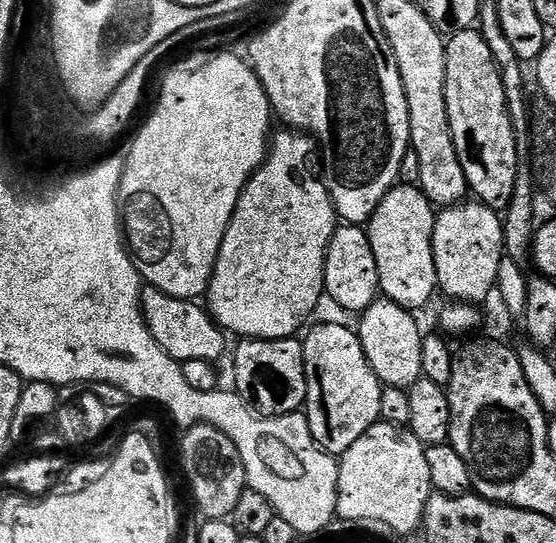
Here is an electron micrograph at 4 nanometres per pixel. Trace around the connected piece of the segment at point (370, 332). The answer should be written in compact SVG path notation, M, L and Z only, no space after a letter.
M379 298L361 313L356 331L364 346L364 354L372 366L372 370L383 385L391 388L409 390L422 375L422 338L423 329L418 329L414 321L415 313L409 308L401 308L396 302Z

